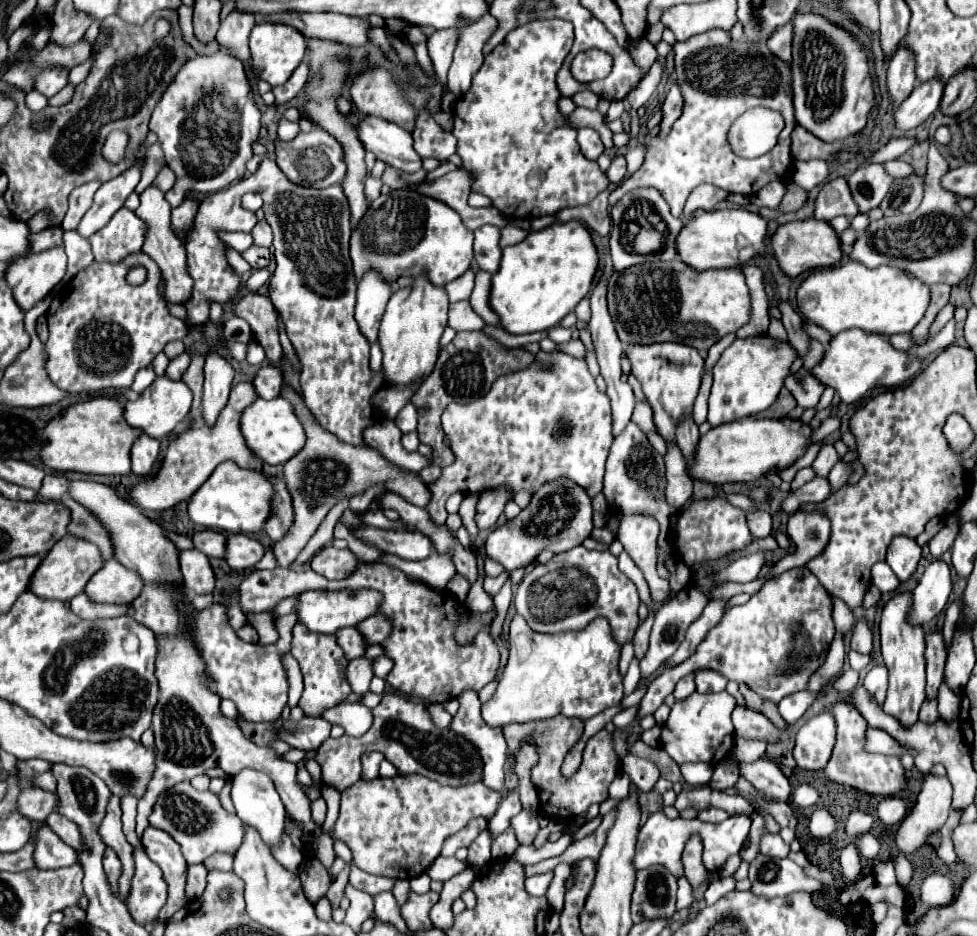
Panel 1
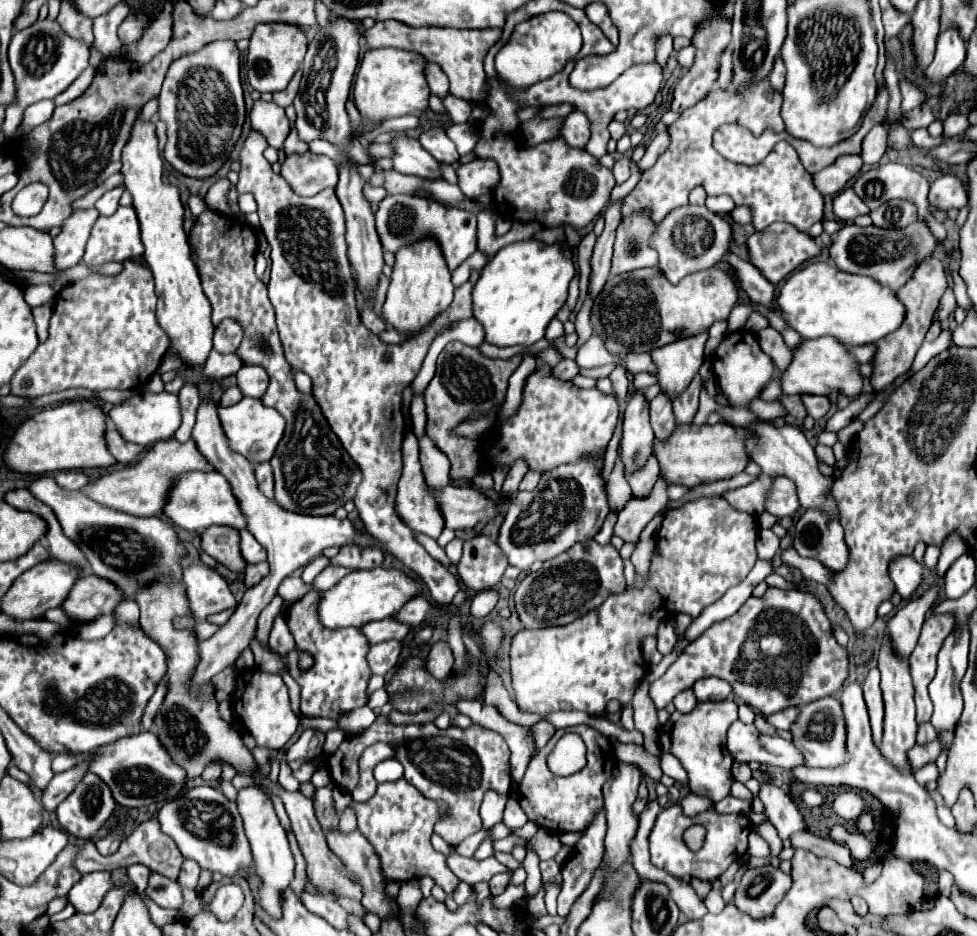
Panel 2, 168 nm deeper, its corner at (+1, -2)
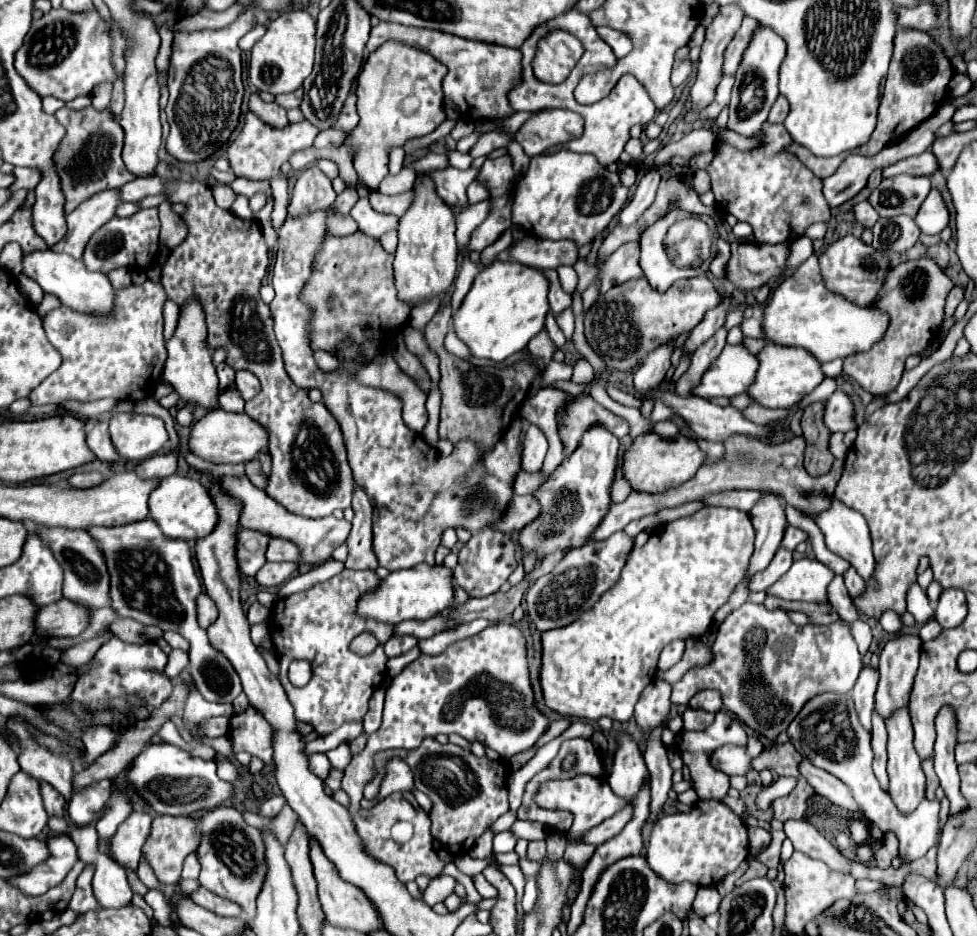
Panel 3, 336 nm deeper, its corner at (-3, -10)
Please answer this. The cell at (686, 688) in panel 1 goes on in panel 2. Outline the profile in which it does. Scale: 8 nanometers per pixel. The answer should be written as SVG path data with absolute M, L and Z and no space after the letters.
M687 689L687 691L683 691L683 693L679 693L677 697L675 697L675 707L677 707L677 711L679 713L691 713L693 709L695 709L695 705L697 705L697 699L695 699L695 695L693 695L693 691L691 689Z

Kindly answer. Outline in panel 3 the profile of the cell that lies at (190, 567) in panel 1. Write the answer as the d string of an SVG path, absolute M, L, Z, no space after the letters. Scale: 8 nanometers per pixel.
M201 593L199 599L197 599L197 619L199 619L199 625L205 629L209 627L215 619L217 619L217 607L215 607L215 601Z

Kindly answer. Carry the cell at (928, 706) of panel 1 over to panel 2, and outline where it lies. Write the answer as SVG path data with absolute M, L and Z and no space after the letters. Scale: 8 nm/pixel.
M929 723L919 725L919 731L917 731L917 745L931 743L935 737L937 737L937 735L935 735L935 729L933 729Z

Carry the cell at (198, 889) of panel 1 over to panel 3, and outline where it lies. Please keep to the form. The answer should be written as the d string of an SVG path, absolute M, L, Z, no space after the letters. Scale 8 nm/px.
M191 853L187 859L185 859L185 865L183 865L183 879L197 879L199 877L199 861L197 857Z

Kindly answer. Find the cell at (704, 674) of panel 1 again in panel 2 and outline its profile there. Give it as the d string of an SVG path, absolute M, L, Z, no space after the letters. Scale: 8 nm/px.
M707 677L693 685L693 693L695 693L697 701L723 701L731 693L731 685L721 679Z

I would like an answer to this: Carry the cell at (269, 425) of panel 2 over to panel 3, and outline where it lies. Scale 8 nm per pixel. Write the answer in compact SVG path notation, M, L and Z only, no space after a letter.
M215 409L191 427L189 449L191 453L213 463L245 465L253 459L259 459L259 453L267 451L267 429L247 413L227 413L223 409Z

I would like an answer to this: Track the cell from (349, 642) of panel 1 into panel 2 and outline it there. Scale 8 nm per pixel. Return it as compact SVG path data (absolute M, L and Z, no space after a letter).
M381 619L381 621L375 621L375 623L367 623L367 627L361 627L361 629L367 635L371 645L387 641L387 639L403 641L413 631L411 625L401 623L397 619Z

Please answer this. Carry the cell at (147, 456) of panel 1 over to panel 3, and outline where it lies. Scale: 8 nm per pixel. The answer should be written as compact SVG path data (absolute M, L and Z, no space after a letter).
M105 421L91 423L87 427L87 445L97 455L97 459L101 459L101 461L109 461L109 463L123 461L123 457L115 451L115 445L111 443L111 435L107 431Z

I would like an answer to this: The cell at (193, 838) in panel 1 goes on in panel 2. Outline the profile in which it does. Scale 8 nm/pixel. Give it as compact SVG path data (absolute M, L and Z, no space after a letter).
M207 785L189 789L183 797L173 799L161 807L157 819L163 833L167 833L177 843L183 857L197 861L201 869L221 873L223 877L245 877L247 869L253 865L249 841L245 837L237 805L229 801L219 789Z

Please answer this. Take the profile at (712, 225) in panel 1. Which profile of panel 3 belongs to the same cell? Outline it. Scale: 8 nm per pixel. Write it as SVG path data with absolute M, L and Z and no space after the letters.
M671 211L669 215L665 215L663 219L659 219L653 227L649 227L643 235L641 235L641 259L639 265L643 269L643 275L647 277L647 281L651 283L651 287L655 287L657 291L667 291L675 281L679 279L687 279L687 277L695 277L699 275L697 269L679 269L675 267L663 247L663 239L667 235L667 229L679 221L679 217L687 217L679 215L679 211Z

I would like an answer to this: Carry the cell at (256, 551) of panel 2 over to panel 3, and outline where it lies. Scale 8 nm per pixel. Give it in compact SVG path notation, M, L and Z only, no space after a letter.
M271 539L265 551L267 561L295 561L299 557L299 551L293 543L285 541L285 539Z

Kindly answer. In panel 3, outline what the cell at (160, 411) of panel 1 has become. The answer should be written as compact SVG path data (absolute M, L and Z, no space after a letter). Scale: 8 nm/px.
M119 413L109 421L109 433L115 449L129 461L143 461L159 453L169 435L163 419L141 413Z

